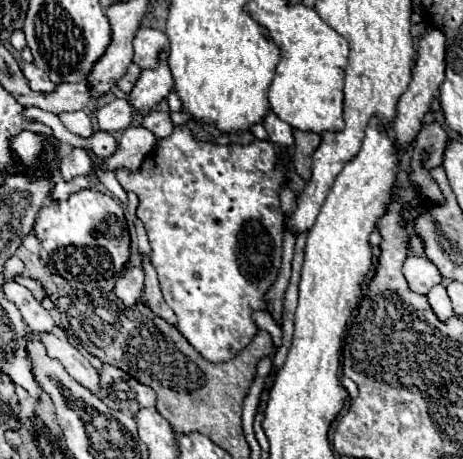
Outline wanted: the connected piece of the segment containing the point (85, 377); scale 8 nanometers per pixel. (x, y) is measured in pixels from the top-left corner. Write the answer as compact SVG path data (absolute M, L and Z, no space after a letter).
M40 333L42 343L48 349L48 355L58 359L64 369L84 387L88 387L92 393L100 395L100 377L96 369L90 365L90 361L64 337L52 335L52 333Z

